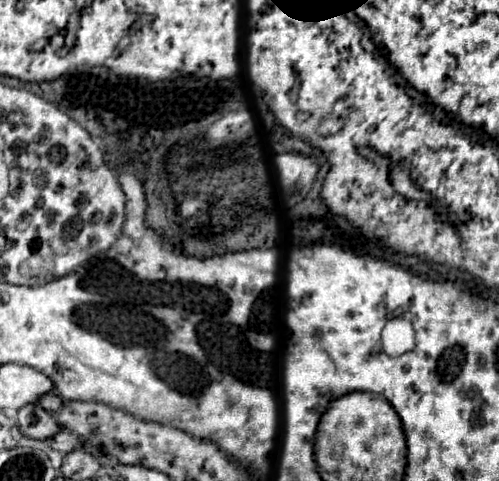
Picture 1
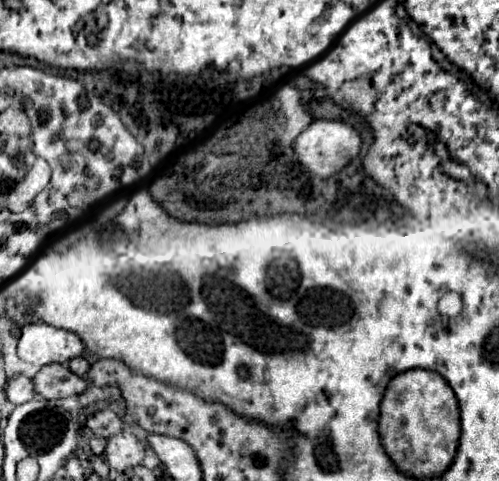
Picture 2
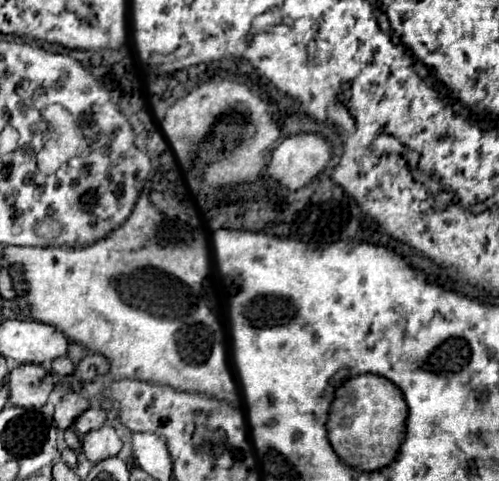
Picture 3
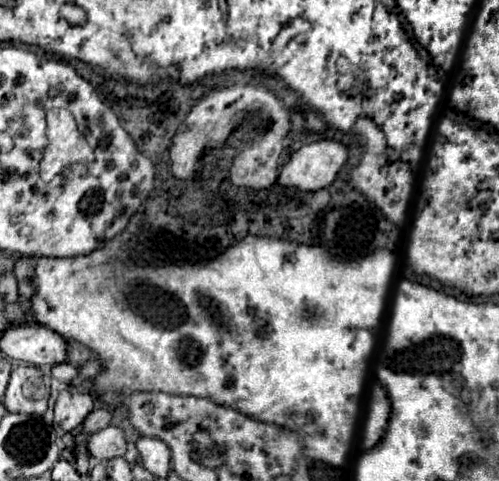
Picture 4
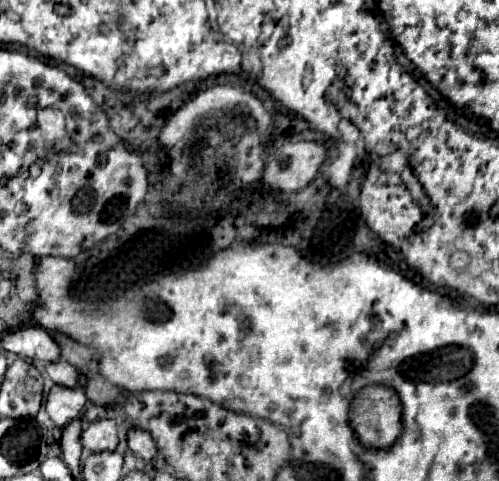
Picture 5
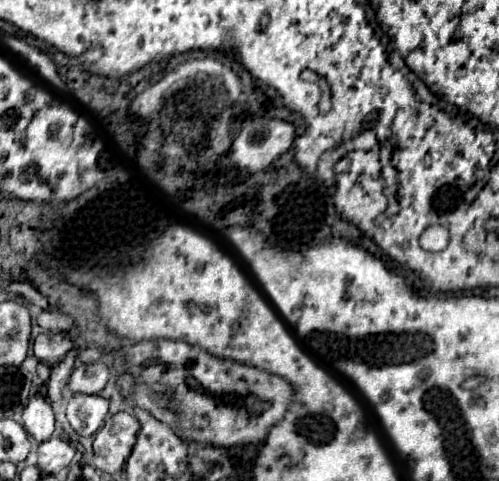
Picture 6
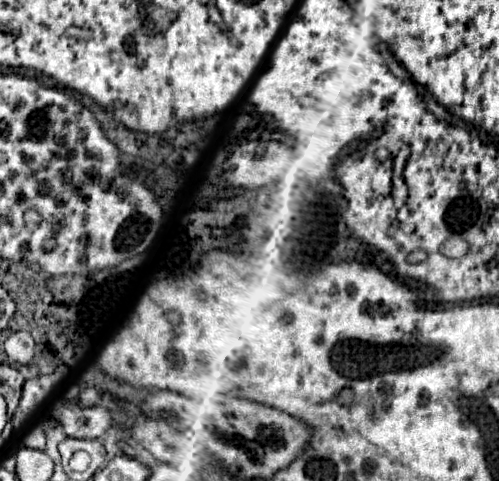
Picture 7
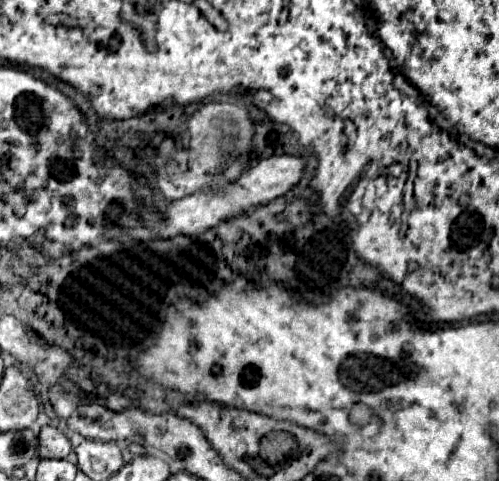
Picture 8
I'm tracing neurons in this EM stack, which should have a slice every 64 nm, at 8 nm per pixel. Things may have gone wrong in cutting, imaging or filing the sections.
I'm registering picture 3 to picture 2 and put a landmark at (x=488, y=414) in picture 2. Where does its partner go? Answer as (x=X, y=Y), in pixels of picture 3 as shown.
(x=439, y=416)

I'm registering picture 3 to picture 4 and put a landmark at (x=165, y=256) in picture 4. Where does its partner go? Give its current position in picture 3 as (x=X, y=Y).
(x=172, y=249)

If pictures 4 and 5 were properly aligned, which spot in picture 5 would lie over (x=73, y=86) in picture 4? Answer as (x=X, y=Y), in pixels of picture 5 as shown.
(x=65, y=84)

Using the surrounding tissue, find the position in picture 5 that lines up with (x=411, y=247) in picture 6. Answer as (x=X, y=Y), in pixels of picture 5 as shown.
(x=438, y=270)

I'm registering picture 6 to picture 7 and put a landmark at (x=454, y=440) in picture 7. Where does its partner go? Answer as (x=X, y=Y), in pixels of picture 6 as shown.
(x=416, y=440)

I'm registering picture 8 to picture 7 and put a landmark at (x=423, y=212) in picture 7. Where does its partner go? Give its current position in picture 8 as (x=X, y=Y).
(x=431, y=225)

